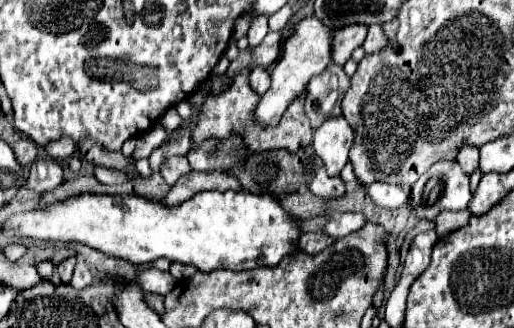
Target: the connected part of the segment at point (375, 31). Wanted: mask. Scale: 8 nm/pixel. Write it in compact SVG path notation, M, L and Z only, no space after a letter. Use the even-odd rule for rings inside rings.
M379 25L369 27L369 37L367 37L365 43L363 43L365 55L371 55L371 53L375 53L377 49L381 49L381 47L385 47L385 45L387 45L387 41L385 41L385 35L383 35L381 27L379 27Z

